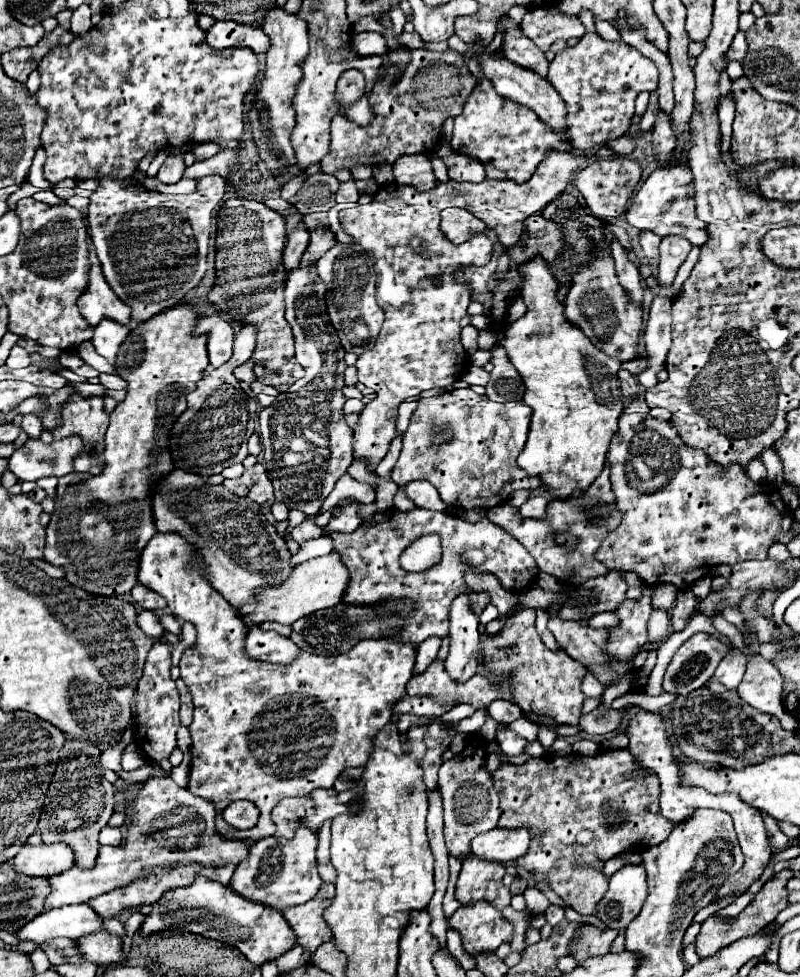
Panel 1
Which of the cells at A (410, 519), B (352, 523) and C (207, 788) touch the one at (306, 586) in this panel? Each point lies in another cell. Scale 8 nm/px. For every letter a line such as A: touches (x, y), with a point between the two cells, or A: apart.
A: touches (347, 570)
B: apart
C: touches (241, 620)

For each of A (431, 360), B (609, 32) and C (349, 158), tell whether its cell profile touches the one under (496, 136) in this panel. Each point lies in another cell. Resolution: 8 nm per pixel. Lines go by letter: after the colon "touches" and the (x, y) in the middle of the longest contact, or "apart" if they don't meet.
A: touches (533, 173)
B: apart
C: touches (467, 98)

